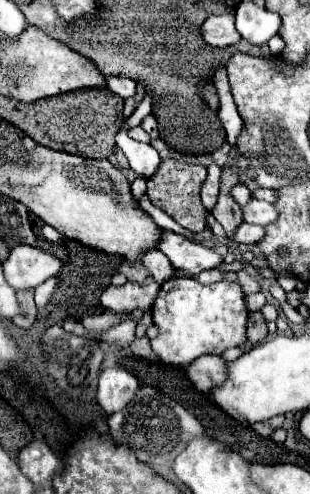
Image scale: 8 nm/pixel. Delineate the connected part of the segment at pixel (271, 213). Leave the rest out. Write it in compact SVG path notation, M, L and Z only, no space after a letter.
M251 198L251 202L243 208L243 218L249 224L267 226L267 224L271 224L271 222L275 222L279 218L279 212L277 212L277 208L271 202Z

